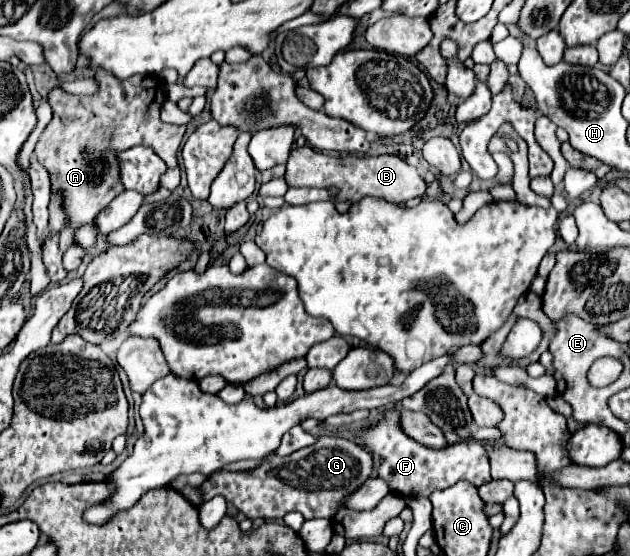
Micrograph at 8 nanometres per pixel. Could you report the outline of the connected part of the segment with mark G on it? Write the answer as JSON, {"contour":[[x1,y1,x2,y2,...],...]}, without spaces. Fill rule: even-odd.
{"contour":[[319,435,309,447,303,447,291,455,277,455,275,451,263,457,261,465,249,471,231,471,211,475,199,489,203,501,223,495,227,503,233,503,245,517,253,519,283,519,289,511,303,513,305,519,333,517,339,501,355,491,359,483,369,479,373,469,373,457,353,441]]}

